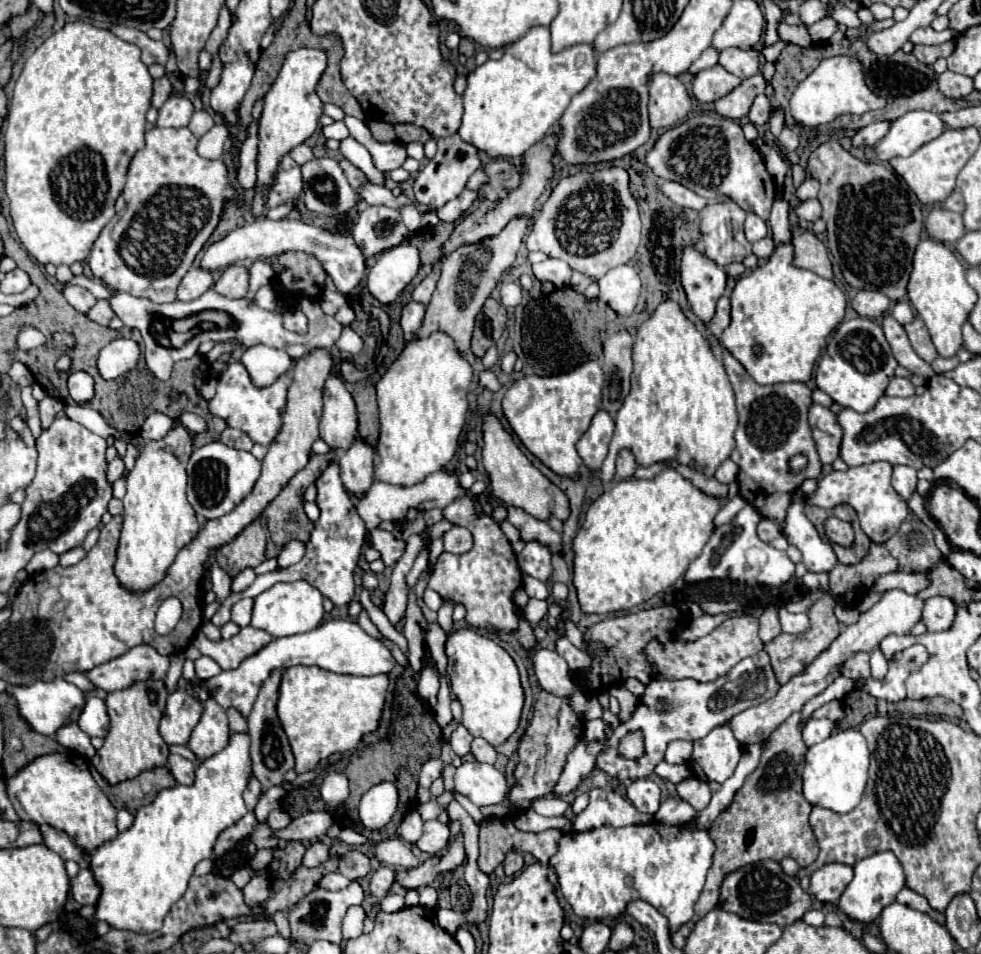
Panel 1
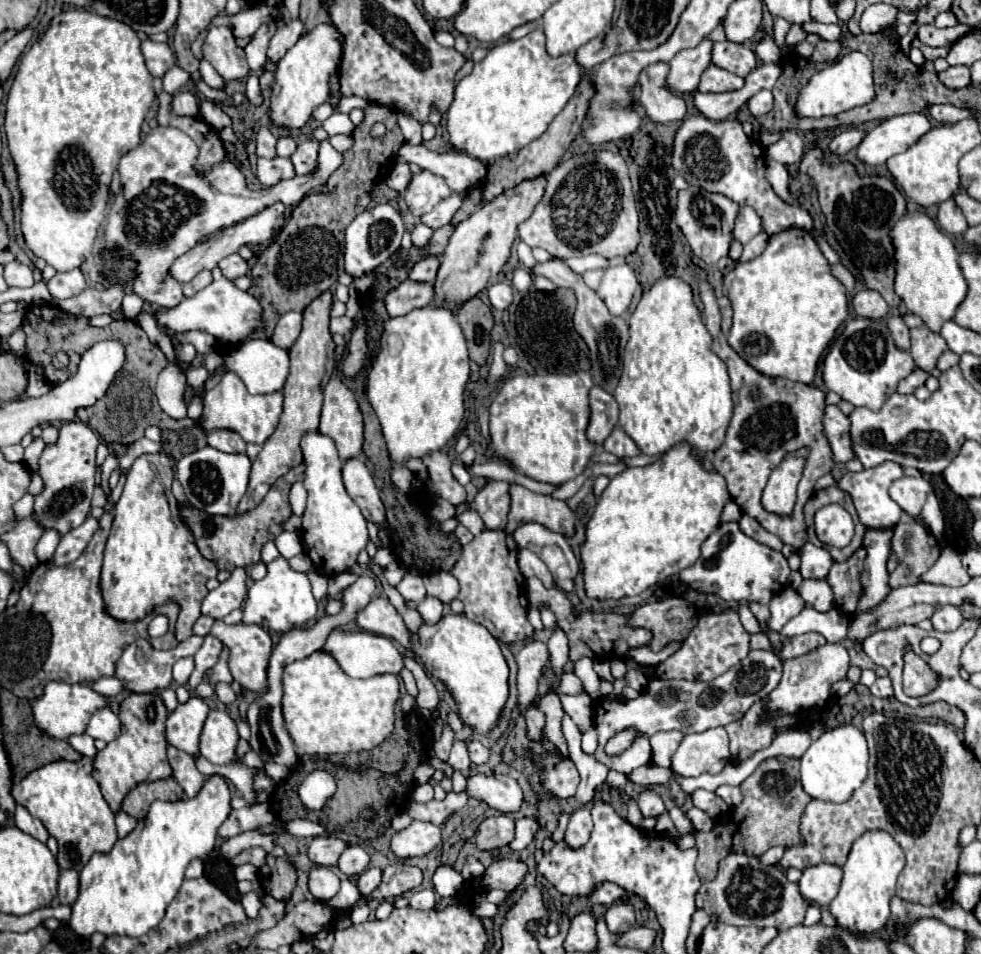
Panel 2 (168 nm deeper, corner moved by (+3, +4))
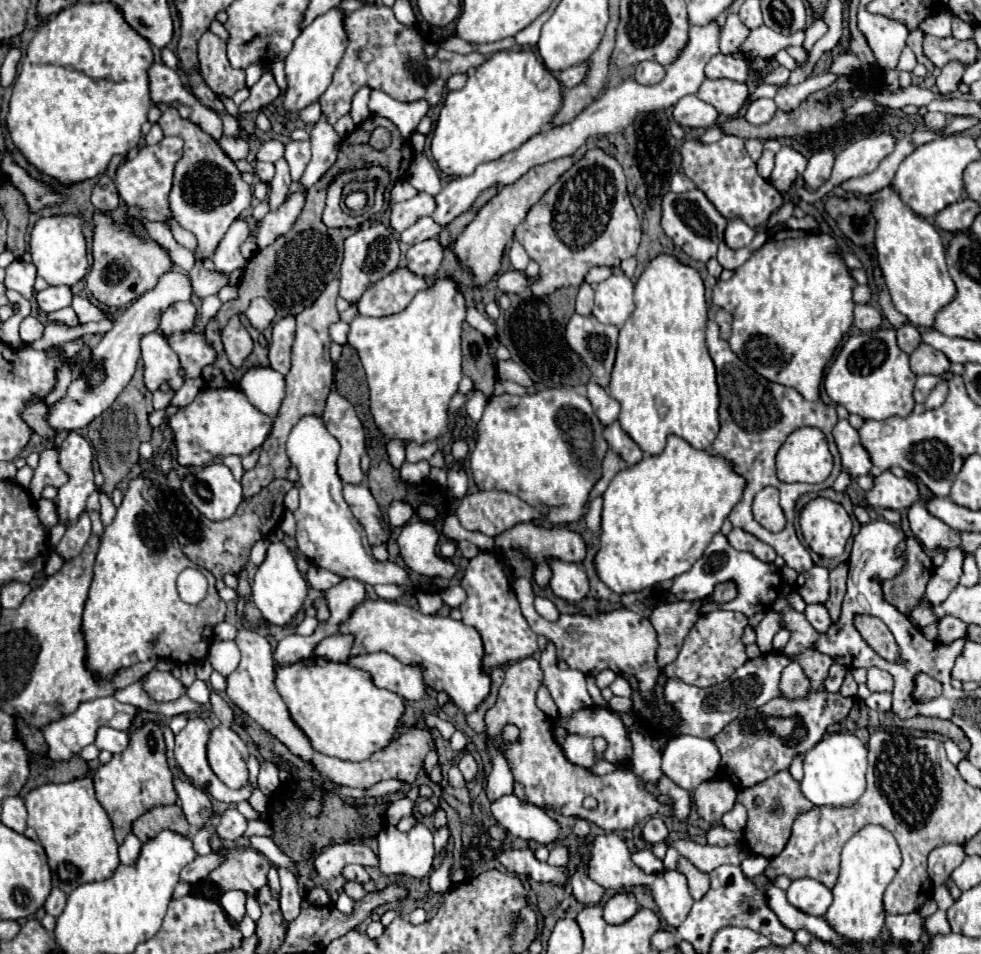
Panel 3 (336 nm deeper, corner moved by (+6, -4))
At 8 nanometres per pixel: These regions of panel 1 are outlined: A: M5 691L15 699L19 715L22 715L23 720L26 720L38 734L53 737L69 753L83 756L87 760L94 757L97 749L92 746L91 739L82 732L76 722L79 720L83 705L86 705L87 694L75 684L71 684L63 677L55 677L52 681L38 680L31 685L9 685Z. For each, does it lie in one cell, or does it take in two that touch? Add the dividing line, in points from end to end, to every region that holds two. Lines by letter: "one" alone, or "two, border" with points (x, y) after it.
A: two, border (75, 722), (72, 721), (69, 724), (64, 724), (54, 737)

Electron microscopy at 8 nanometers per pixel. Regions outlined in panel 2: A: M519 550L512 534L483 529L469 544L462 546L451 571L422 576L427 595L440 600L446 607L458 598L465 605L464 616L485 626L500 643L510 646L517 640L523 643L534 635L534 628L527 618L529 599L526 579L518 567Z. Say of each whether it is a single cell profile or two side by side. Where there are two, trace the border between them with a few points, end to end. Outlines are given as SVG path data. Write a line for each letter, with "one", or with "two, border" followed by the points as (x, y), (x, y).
A: two, border (450, 571), (449, 573), (458, 584), (458, 597)

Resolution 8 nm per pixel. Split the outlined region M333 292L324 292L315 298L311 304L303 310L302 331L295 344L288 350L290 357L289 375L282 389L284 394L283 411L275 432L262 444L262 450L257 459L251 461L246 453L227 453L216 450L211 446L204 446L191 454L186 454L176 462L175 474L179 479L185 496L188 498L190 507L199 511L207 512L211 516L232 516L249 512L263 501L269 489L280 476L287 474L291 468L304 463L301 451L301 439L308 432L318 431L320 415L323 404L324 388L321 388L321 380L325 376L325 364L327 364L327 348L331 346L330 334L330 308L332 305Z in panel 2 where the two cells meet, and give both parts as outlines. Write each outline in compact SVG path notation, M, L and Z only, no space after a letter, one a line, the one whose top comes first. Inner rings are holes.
M324 292L307 305L302 312L302 331L295 344L288 350L290 369L282 389L284 394L283 411L277 429L262 444L262 450L257 459L252 461L249 485L246 494L237 505L235 514L243 514L255 509L280 476L284 476L291 468L304 463L301 439L308 432L318 431L324 401L324 388L321 388L321 380L325 376L327 348L331 346L330 308L332 299L333 292Z
M207 445L180 458L176 462L175 474L190 507L211 516L232 516L246 494L251 468L252 461L246 453L221 452Z

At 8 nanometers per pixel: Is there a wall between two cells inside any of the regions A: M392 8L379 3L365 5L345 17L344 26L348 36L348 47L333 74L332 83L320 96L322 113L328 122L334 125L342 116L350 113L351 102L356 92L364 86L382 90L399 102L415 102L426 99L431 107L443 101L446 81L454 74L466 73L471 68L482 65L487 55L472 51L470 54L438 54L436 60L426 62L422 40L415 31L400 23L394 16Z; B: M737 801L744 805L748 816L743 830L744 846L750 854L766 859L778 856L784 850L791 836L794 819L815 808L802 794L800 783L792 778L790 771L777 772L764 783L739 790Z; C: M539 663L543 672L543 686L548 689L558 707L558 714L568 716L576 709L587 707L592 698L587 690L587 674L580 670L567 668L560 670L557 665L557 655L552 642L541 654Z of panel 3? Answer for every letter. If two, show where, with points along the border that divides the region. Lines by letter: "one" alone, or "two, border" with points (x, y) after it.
A: one
B: one
C: one

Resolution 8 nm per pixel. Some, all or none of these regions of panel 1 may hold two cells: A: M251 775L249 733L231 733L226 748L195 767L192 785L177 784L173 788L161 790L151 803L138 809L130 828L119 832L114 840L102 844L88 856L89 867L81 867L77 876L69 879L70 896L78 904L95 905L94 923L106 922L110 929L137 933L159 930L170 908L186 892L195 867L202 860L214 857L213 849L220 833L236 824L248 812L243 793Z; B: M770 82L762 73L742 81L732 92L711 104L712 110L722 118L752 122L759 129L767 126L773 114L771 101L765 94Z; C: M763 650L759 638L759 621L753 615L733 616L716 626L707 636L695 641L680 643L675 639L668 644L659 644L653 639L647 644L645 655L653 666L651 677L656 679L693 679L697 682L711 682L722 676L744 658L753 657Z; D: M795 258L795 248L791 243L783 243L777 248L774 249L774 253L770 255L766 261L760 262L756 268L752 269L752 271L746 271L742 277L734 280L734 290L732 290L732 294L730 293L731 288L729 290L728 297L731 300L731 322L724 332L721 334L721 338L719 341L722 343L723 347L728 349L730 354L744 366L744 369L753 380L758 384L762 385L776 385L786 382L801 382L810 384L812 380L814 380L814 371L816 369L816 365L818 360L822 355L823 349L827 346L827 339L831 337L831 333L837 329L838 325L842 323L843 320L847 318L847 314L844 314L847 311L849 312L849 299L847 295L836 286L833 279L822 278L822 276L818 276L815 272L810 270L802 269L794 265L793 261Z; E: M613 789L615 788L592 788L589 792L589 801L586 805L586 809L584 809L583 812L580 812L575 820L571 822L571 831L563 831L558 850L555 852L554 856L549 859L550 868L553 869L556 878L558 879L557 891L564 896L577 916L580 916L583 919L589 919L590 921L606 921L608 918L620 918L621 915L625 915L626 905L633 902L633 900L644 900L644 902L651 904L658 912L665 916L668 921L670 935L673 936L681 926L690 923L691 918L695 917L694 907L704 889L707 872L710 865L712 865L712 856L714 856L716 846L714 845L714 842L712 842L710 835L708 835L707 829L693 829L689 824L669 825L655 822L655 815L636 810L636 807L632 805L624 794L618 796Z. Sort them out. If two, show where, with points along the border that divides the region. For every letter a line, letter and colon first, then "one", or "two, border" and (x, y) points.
A: two, border (89, 867), (99, 888), (95, 904)
B: two, border (764, 93), (760, 93), (753, 100), (746, 114), (746, 119)
C: one
D: one
E: two, border (654, 821), (625, 826), (602, 825), (585, 831), (571, 831)

